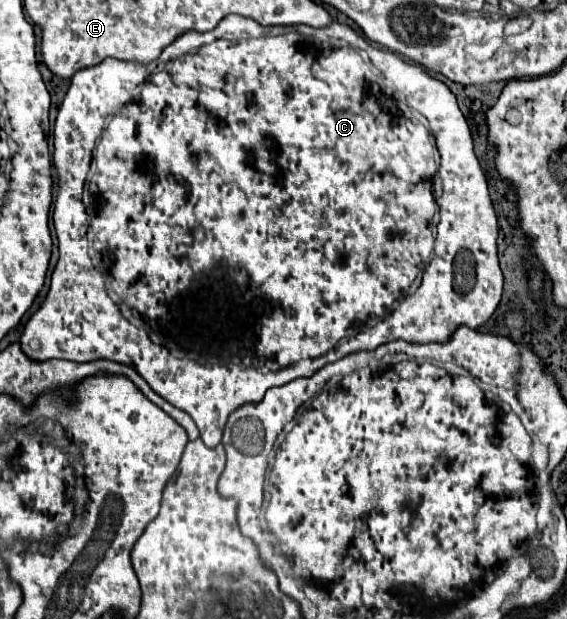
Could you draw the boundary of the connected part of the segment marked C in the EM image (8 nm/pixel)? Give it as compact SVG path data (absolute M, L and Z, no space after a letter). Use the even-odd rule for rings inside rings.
M226 16L214 30L210 32L186 32L182 34L180 38L176 38L176 42L172 42L170 46L166 46L162 50L162 54L154 60L154 62L148 62L148 64L138 64L138 62L122 62L122 60L114 60L114 58L106 58L102 64L98 66L92 66L92 68L84 68L80 72L76 72L72 76L72 84L68 88L68 94L60 106L60 112L58 112L58 118L56 118L56 128L54 128L54 170L56 170L56 178L58 178L58 194L56 194L56 202L54 202L54 226L56 226L56 234L58 234L58 248L60 248L60 258L58 258L58 264L52 272L52 282L50 282L50 290L48 290L48 296L44 300L44 304L32 314L32 318L28 320L26 328L24 328L24 334L20 338L20 348L22 352L34 360L34 362L44 362L44 360L54 360L54 358L60 358L60 360L74 360L74 362L92 362L92 360L114 360L114 362L120 362L120 364L126 364L126 366L132 366L148 384L150 388L160 394L164 400L168 400L172 406L184 410L186 414L190 414L190 418L196 422L198 430L200 430L200 438L204 440L204 444L208 448L214 448L220 444L220 438L222 438L222 430L224 430L224 424L228 420L228 416L244 406L244 404L250 404L250 402L260 402L266 394L268 388L274 388L274 386L282 386L282 384L288 384L290 380L296 380L296 378L308 378L312 376L318 368L324 368L328 362L336 362L352 352L362 352L362 350L376 350L378 346L386 344L386 342L392 342L392 340L404 340L404 342L412 342L412 344L430 344L430 342L448 342L454 334L456 328L460 326L468 326L468 328L480 328L496 310L498 302L500 302L500 296L502 296L504 276L500 266L498 266L498 256L496 256L496 236L498 236L498 220L496 220L496 214L494 214L494 208L492 208L492 202L490 202L490 196L488 196L488 184L486 184L486 176L478 164L478 158L472 150L472 136L470 136L470 128L468 128L468 122L466 118L462 116L460 108L458 108L458 102L456 102L456 96L448 90L448 86L432 76L428 76L424 72L422 66L416 66L416 64L408 64L406 60L398 58L398 54L394 52L382 52L380 48L374 48L365 38L360 36L358 31L352 30L350 26L346 24L338 24L338 22L332 22L330 26L326 28L308 28L308 26L262 26L258 24L256 20L252 18L244 18L244 16ZM84 186L88 186L92 198L94 198L94 206L90 210L89 225L94 232L94 238L92 242L86 238L86 208L82 204L82 194L84 194ZM439 218L436 223L432 220ZM106 291L112 291L118 296L118 304L126 306L130 310L130 314L134 314L134 318L138 318L142 324L138 324L140 328L132 326L124 314L120 312L118 304L108 296ZM158 302L174 302L174 310L166 310L166 306L158 306ZM32 338L38 338L40 340L40 350L30 350L28 342ZM260 370L276 370L276 372L268 372L268 374L262 374Z

